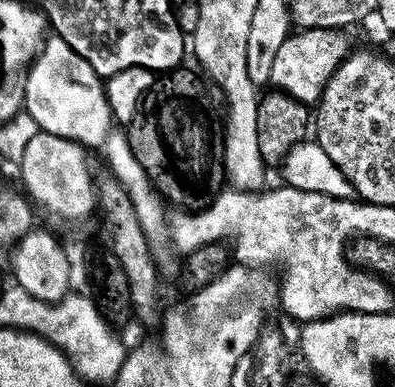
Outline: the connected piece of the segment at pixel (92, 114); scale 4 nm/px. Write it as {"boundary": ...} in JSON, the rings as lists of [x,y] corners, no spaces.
{"boundary":[[[58,35],[50,36],[42,46],[40,53],[28,70],[24,110],[36,121],[38,128],[49,134],[61,135],[77,141],[87,149],[104,146],[105,140],[112,130],[113,118],[109,98],[102,78],[98,77],[89,63],[73,51],[71,45],[65,43]]]}

